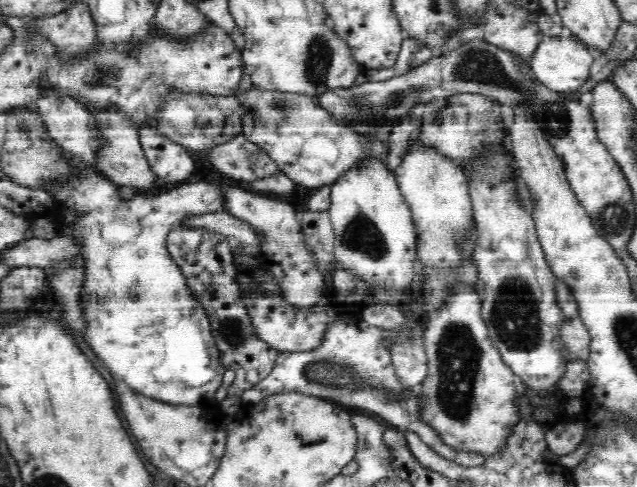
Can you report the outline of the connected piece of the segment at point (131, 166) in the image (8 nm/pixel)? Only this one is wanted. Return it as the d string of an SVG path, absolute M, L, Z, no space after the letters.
M90 109L92 113L101 115L102 136L109 141L109 147L99 156L99 162L94 164L97 171L103 173L114 184L136 189L139 194L156 189L158 176L150 169L150 164L143 155L139 143L139 127L132 119L120 114Z

